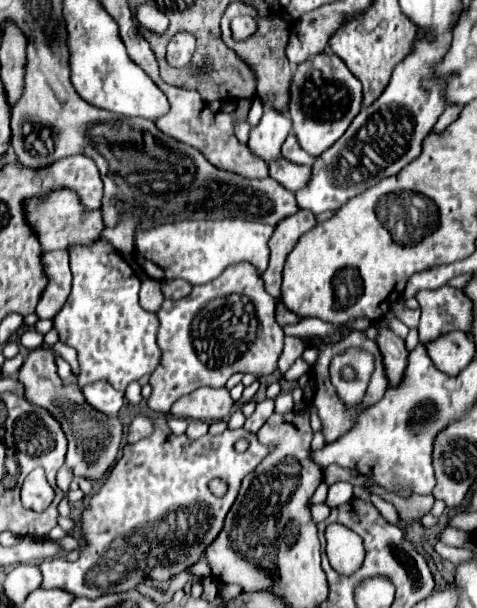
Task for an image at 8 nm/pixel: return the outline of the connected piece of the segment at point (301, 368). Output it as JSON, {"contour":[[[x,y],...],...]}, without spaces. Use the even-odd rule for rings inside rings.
{"contour":[[[298,358],[298,360],[294,362],[294,366],[284,374],[284,380],[296,382],[300,376],[304,376],[304,374],[308,374],[308,372],[310,372],[310,366],[308,366],[302,358]]]}

